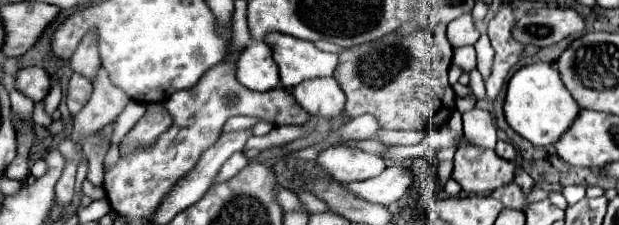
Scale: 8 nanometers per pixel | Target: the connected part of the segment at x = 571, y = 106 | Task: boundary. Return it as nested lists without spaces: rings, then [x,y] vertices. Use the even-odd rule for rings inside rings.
[[[536,63],[522,67],[508,83],[504,113],[508,125],[534,145],[554,145],[580,115],[580,105],[560,79],[560,71],[552,63]]]

